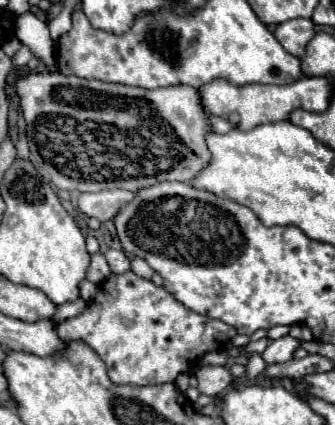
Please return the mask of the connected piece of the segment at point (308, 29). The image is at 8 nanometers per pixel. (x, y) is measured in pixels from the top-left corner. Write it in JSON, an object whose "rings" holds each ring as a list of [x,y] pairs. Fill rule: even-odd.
{"rings":[[[304,18],[288,20],[288,22],[278,24],[274,36],[278,38],[278,42],[282,44],[282,48],[286,52],[302,58],[308,42],[314,36],[314,24],[312,24],[312,20],[304,20]]]}

